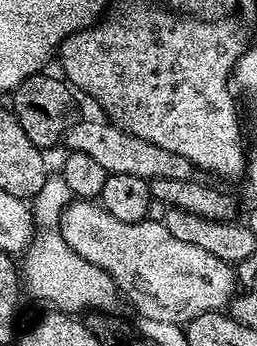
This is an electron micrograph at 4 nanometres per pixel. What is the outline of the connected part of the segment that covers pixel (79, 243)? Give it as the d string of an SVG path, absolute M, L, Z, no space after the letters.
M75 199L64 206L57 228L65 243L77 255L103 268L114 279L120 294L135 304L140 318L170 321L183 327L202 313L226 310L236 296L236 266L217 259L217 255L209 255L209 251L201 251L201 247L193 247L193 243L185 243L182 239L169 235L162 220L148 219L137 223L121 223L121 219L113 219L113 215L109 215L109 211L105 211L103 206L94 200Z

